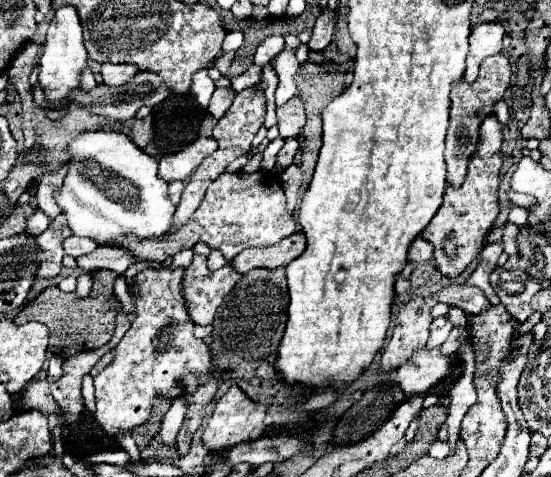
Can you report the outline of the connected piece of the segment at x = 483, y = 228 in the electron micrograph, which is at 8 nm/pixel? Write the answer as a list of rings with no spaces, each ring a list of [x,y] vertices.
[[[487,115],[479,127],[479,143],[477,151],[469,159],[467,175],[461,187],[449,185],[445,189],[443,205],[431,219],[431,223],[423,229],[421,237],[433,243],[435,247],[435,263],[443,275],[455,277],[459,275],[473,259],[479,257],[479,251],[485,245],[485,237],[489,227],[493,225],[499,207],[497,207],[497,187],[499,187],[499,169],[501,169],[501,123],[497,115]]]

